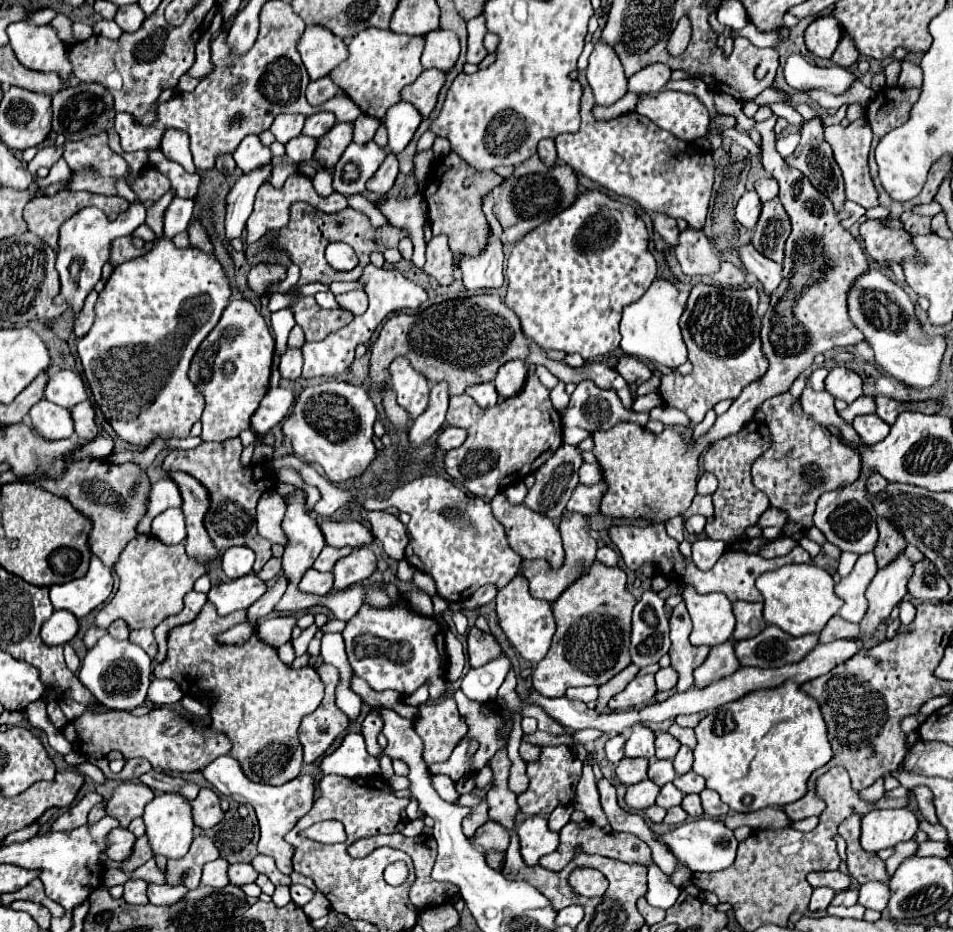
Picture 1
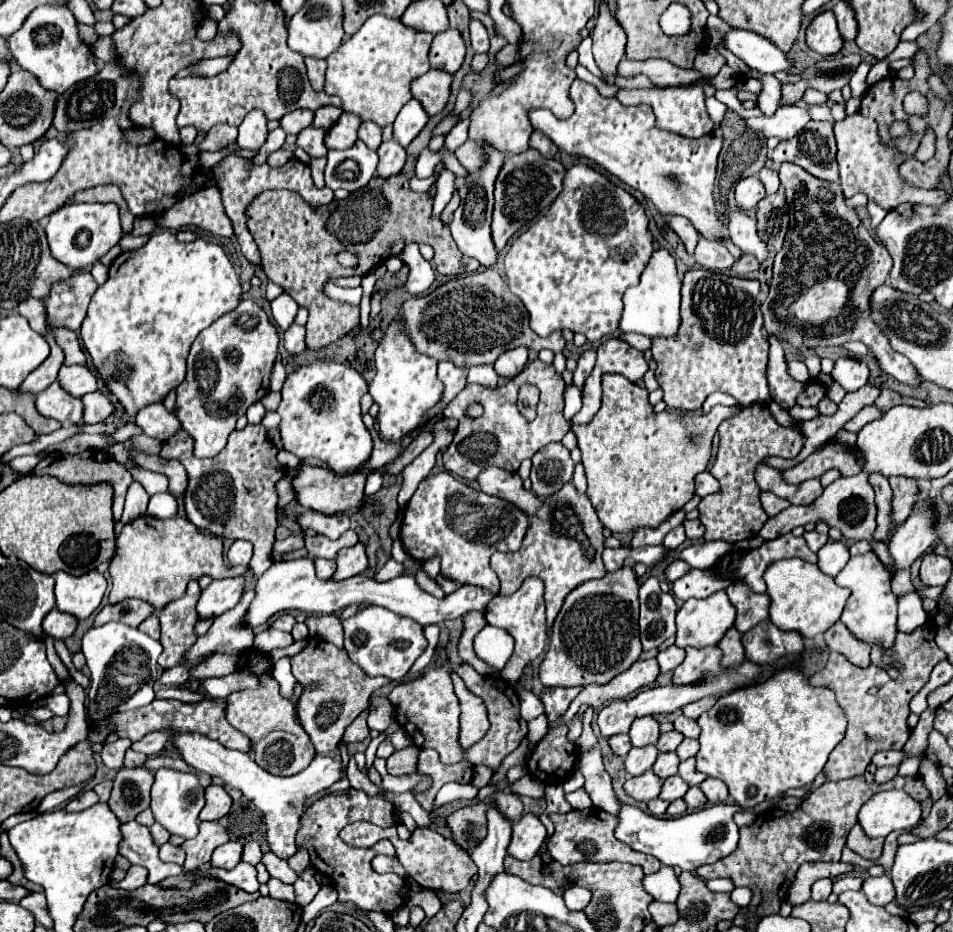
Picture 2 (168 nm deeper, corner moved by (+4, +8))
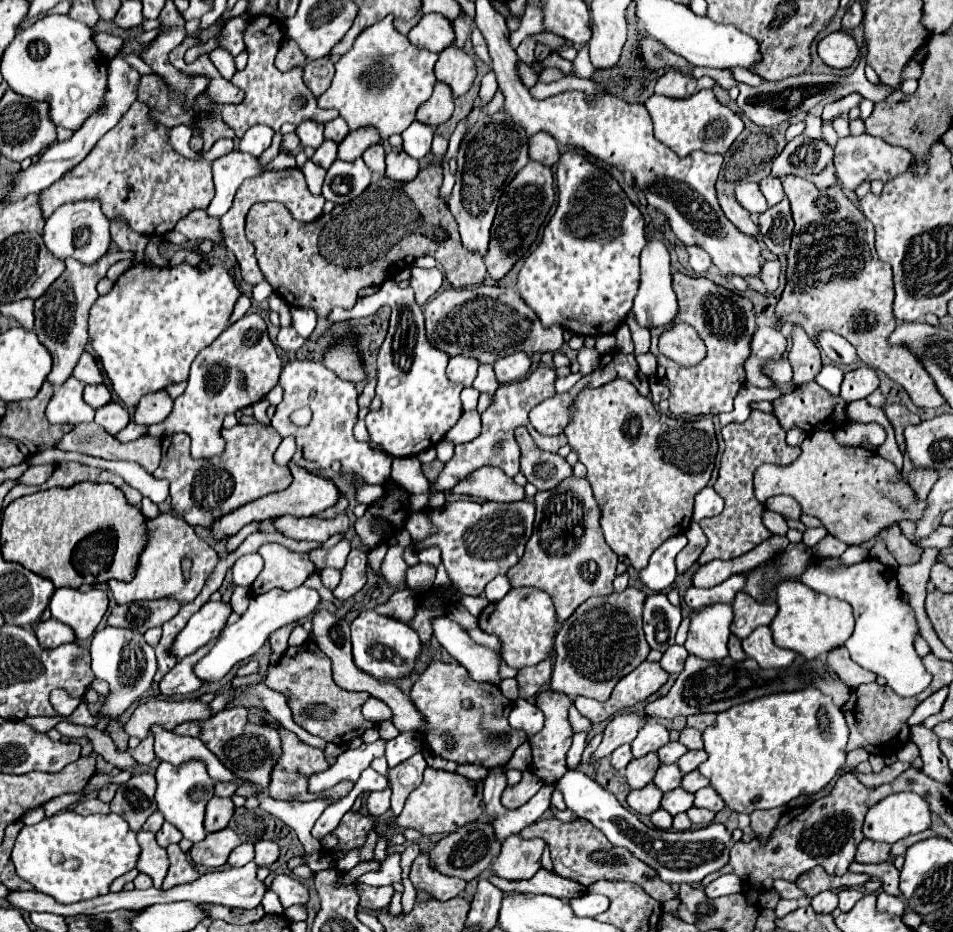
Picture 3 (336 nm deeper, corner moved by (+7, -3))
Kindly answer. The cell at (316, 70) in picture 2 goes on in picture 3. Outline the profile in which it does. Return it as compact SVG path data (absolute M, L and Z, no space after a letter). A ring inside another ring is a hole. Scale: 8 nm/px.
M320 58L320 60L308 60L304 66L304 84L312 90L314 96L322 96L334 76L334 64L332 60Z

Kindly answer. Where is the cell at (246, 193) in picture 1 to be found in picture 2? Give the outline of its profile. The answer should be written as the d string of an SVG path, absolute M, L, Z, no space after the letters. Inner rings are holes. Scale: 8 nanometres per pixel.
M277 127L277 129L269 131L267 141L265 141L265 145L259 149L259 155L253 159L253 163L257 163L257 165L265 163L265 159L267 159L267 155L269 155L269 153L273 153L273 151L277 151L277 149L281 149L281 147L283 147L285 137L287 137L287 133L285 133L281 127Z

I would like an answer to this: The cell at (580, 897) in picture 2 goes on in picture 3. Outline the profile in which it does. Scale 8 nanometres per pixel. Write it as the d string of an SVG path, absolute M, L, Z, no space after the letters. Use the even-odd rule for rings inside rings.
M584 894L578 898L570 898L570 908L576 916L598 916L600 912L604 912L608 908L608 898L600 896L600 894Z

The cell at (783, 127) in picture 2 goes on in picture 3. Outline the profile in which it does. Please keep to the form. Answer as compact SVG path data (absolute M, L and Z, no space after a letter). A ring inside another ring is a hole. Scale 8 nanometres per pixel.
M806 114L806 118L802 120L804 122L804 134L808 134L808 138L822 138L820 136L820 126L822 126L822 120L814 114Z

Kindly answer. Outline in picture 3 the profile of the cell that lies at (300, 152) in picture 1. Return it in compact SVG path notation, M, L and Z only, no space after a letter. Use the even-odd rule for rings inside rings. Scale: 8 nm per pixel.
M324 140L324 142L316 148L316 152L314 152L314 156L312 156L312 162L328 170L330 164L336 160L336 148L338 148L336 142L332 142L332 140Z

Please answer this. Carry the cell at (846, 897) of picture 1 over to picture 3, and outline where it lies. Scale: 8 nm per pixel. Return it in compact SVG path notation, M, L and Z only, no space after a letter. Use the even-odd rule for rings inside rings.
M846 888L846 890L840 890L840 892L838 892L838 898L840 898L838 908L840 908L842 912L848 912L848 910L852 908L852 904L854 904L854 902L858 902L862 896L864 896L864 894L862 894L860 890L856 890L856 888Z

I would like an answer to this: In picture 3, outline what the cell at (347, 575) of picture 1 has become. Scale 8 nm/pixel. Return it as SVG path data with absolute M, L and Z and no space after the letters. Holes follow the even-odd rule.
M352 550L346 566L342 568L342 580L334 588L338 600L348 600L366 584L366 552Z

